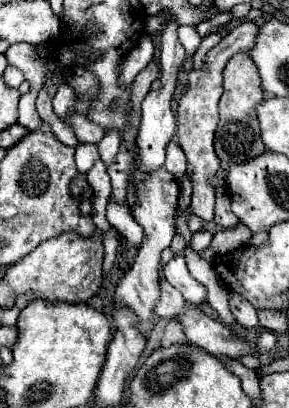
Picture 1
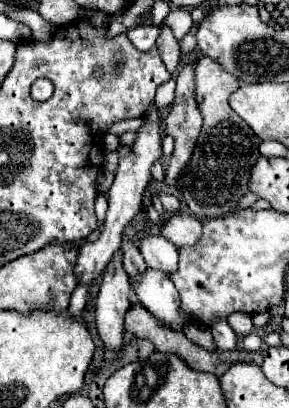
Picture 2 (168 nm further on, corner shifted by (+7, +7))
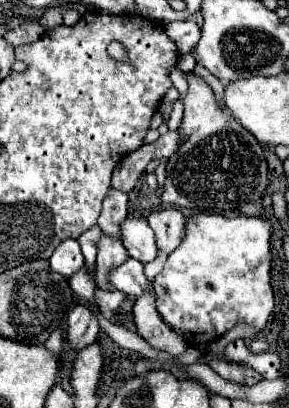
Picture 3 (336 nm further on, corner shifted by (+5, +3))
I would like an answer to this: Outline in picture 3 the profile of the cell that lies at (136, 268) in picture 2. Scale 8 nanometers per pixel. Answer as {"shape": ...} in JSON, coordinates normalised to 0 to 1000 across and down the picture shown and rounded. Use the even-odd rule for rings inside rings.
{"shape":[[[381,463],[374,478],[360,483],[360,507],[353,522],[339,532],[339,556],[394,586],[422,591],[422,571],[415,556],[429,547],[429,537],[443,532],[443,473],[422,473],[408,463]]]}

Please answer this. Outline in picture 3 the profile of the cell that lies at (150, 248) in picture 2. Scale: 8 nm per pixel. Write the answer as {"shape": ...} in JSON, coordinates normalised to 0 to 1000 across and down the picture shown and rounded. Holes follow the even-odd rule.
{"shape":[[[443,532],[436,551],[422,556],[422,576],[429,576],[429,605],[443,610],[450,630],[491,645],[519,645],[547,630],[547,600],[540,600],[533,566],[512,556],[498,537]]]}

